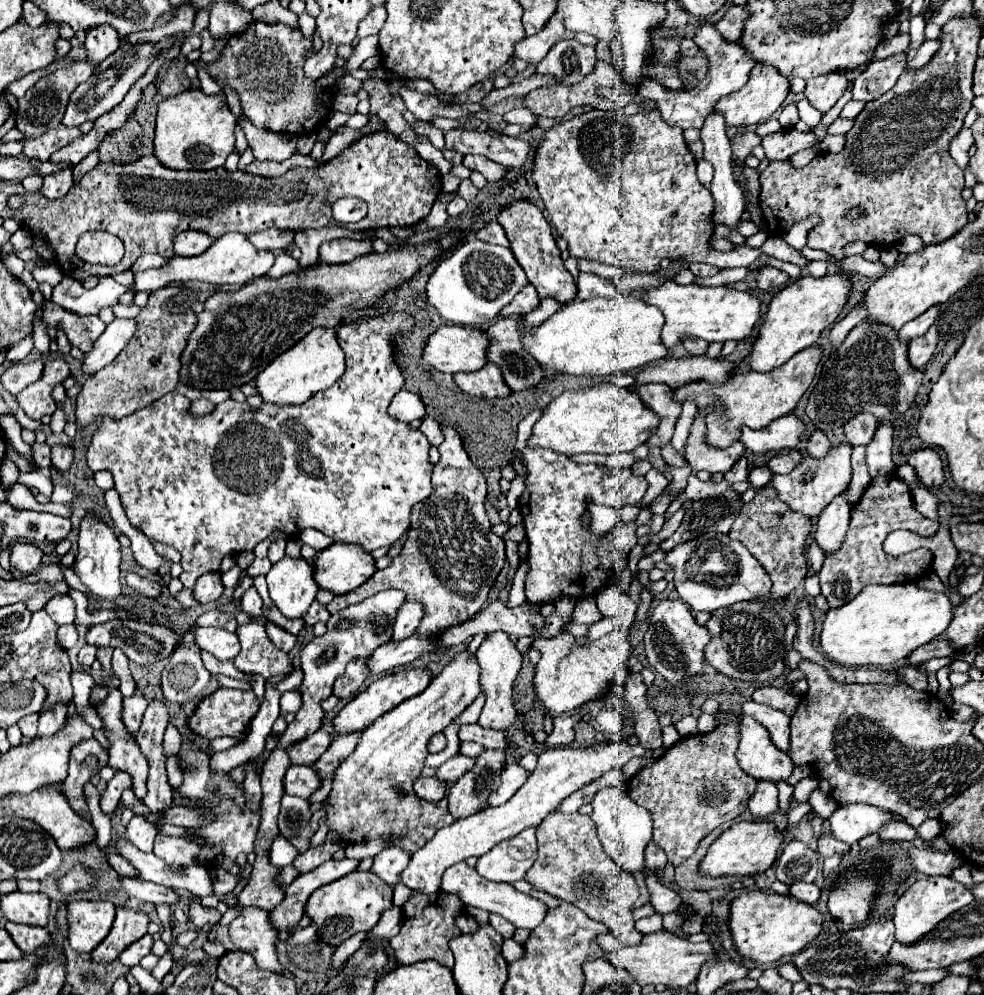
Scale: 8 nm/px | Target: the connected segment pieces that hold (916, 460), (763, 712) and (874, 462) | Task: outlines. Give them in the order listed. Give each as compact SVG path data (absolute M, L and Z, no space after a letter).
M926 448L926 450L918 450L910 456L908 464L914 468L916 472L916 478L918 478L918 484L922 488L928 488L928 490L936 490L942 482L944 482L944 470L942 470L942 460L940 456Z
M748 700L742 706L742 714L752 716L762 726L766 726L766 730L770 732L770 738L778 750L782 750L786 754L790 752L790 748L788 748L790 746L790 718L784 712Z
M890 420L878 422L878 430L872 442L866 446L866 464L870 476L888 476L894 472L894 462L890 456L894 426Z

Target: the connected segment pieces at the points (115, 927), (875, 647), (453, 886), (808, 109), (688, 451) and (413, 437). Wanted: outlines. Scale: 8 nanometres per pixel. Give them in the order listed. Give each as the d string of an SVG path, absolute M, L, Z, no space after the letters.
M116 906L116 918L112 924L110 934L94 948L92 958L96 962L110 962L116 960L118 954L132 944L134 940L142 938L148 928L148 914L140 910L130 910L124 906Z
M914 582L906 584L868 584L864 590L844 604L842 608L828 610L822 634L820 648L822 652L846 666L892 666L898 660L908 658L916 648L938 638L952 622L952 602L942 592L930 592L920 588Z
M458 862L454 866L450 866L444 876L442 876L442 890L444 892L454 892L460 896L460 900L466 904L466 906L474 906L474 908L480 908L480 910L486 910L486 912L494 912L494 914L500 914L504 916L508 922L512 922L516 928L526 928L526 930L534 930L544 918L546 918L546 912L548 912L548 906L530 896L530 894L524 894L524 892L518 892L514 890L510 884L498 884L498 882L488 882L484 880L474 868L470 868L466 862Z
M806 98L800 100L796 106L798 106L798 110L800 110L800 120L804 120L804 122L806 122L808 126L812 126L812 128L814 128L814 126L820 122L820 118L824 116L824 114L818 112L814 106L810 106L810 102L808 102Z
M702 418L694 420L682 456L686 458L688 466L694 468L694 470L708 470L710 474L716 474L716 472L724 474L746 452L746 448L740 442L734 442L734 444L730 444L726 448L710 446L704 440L706 438L706 428L704 426L706 424L704 424Z
M380 314L374 318L362 318L354 324L342 324L336 330L336 338L338 338L340 348L346 354L346 372L340 376L340 380L336 380L336 384L332 384L332 388L318 392L316 396L312 396L312 400L308 400L300 406L272 408L272 404L264 404L260 408L250 408L246 402L236 402L230 398L230 400L220 402L206 416L190 416L188 414L188 410L190 410L189 399L173 391L162 396L160 400L154 400L146 408L140 408L134 414L124 416L120 420L102 418L98 430L92 436L88 452L86 452L88 466L94 472L98 472L98 470L112 472L114 490L120 494L122 508L124 508L128 520L132 522L132 526L136 526L140 532L144 532L150 540L158 540L158 542L168 544L180 552L180 556L182 556L180 564L184 570L180 574L180 582L184 584L184 588L192 588L194 582L198 580L198 576L218 570L220 560L228 552L254 550L254 546L258 542L270 538L270 534L276 530L284 532L290 538L294 534L294 528L298 532L302 532L306 528L314 528L314 530L320 530L322 534L334 538L334 542L354 542L354 544L360 544L362 548L366 548L368 552L372 552L380 546L392 546L410 528L412 506L418 504L420 500L428 498L432 492L432 486L430 486L432 464L428 462L430 444L428 444L426 436L420 430L412 430L410 424L390 418L386 412L392 396L404 388L404 376L402 376L400 368L396 368L396 364L392 364L392 332L408 332L408 320L404 320L404 316Z

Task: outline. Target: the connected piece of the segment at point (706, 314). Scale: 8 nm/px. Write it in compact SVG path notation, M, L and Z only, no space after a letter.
M666 282L660 288L648 290L644 300L652 306L658 306L666 318L662 328L664 346L674 348L680 344L682 334L698 336L706 342L726 342L726 340L746 340L752 336L756 322L760 320L760 298L736 290L734 286L720 286L720 288L702 288L698 284L680 286L676 282Z

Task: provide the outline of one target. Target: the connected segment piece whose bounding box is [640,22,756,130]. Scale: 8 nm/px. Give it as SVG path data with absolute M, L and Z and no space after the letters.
M708 22L698 24L696 26L698 34L694 38L696 46L708 56L710 64L708 64L708 74L706 78L692 90L684 90L684 92L668 92L664 88L660 88L658 84L654 84L652 80L646 80L640 88L640 96L645 99L653 99L657 103L657 109L660 110L661 116L670 126L678 126L682 130L694 126L694 128L702 128L708 110L714 108L714 104L720 100L720 96L736 92L738 88L742 88L748 82L748 74L754 68L756 60L746 52L746 48L742 46L740 40L736 42L728 42L720 36L720 32L716 28L712 28Z

